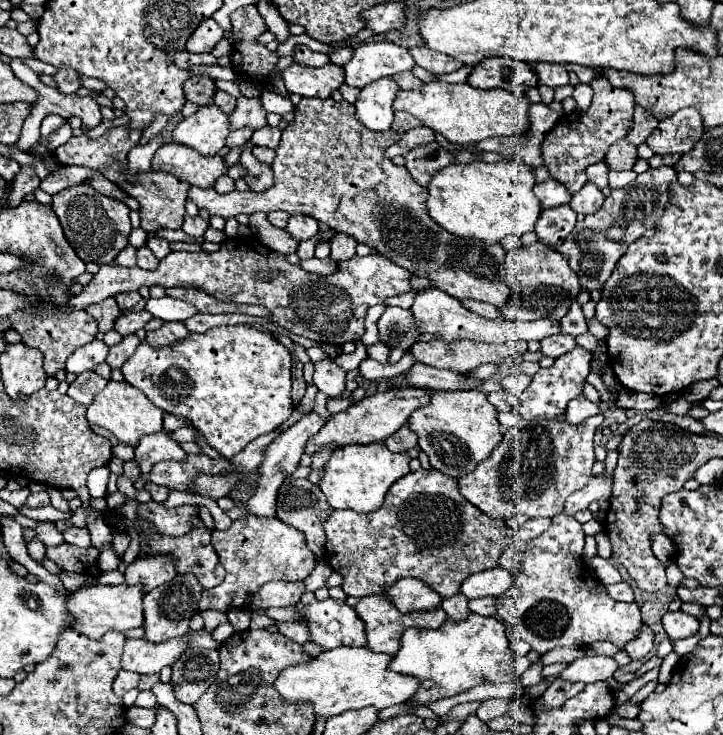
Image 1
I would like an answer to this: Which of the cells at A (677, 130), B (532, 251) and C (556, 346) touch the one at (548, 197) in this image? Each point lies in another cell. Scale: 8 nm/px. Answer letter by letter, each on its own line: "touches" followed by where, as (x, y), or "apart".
A: apart
B: apart
C: apart

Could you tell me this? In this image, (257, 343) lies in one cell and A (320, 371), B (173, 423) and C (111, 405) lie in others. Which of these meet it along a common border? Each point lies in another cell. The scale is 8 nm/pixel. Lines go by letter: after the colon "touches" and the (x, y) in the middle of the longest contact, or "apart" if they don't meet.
A: apart
B: touches (180, 416)
C: touches (145, 395)

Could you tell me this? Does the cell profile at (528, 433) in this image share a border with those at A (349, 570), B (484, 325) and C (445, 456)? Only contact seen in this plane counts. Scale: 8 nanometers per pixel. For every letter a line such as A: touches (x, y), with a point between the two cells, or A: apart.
A: touches (476, 505)
B: apart
C: touches (481, 461)

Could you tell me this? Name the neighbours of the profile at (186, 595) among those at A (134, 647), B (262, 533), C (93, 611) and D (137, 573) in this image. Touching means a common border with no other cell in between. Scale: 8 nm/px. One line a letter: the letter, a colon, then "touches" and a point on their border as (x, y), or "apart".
A: touches (162, 641)
B: touches (199, 600)
C: touches (142, 610)
D: touches (161, 585)

